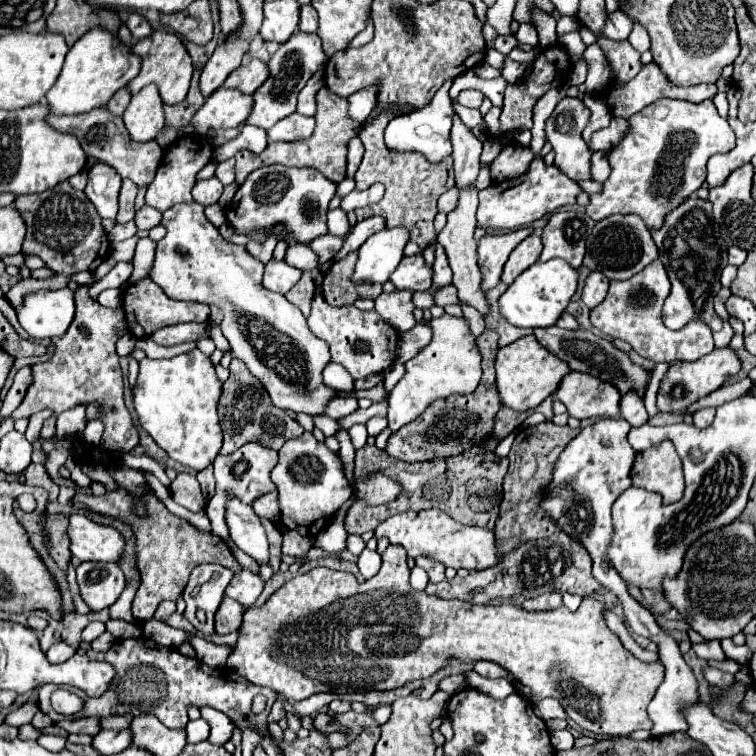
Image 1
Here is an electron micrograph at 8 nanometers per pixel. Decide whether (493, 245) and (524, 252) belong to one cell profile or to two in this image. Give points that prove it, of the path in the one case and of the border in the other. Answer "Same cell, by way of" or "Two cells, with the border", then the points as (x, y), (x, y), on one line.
Two cells, with the border (501, 281), (504, 266), (512, 250), (530, 234), (536, 232)

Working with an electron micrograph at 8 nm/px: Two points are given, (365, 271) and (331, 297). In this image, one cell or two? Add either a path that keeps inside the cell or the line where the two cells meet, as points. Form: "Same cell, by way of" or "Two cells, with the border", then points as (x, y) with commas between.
Two cells, with the border (357, 251), (358, 257), (354, 268), (354, 273), (351, 277), (352, 282), (355, 285), (363, 283), (380, 283), (383, 285)

